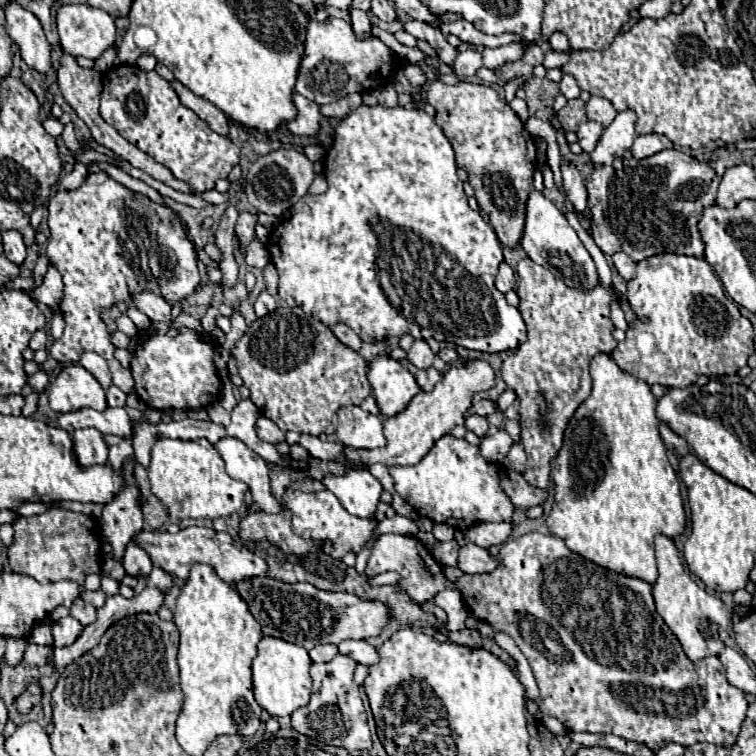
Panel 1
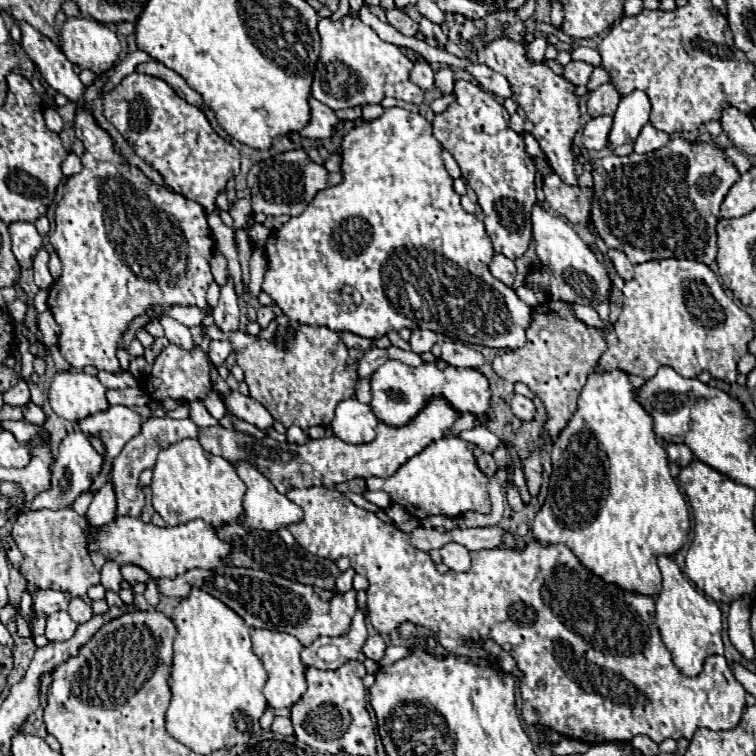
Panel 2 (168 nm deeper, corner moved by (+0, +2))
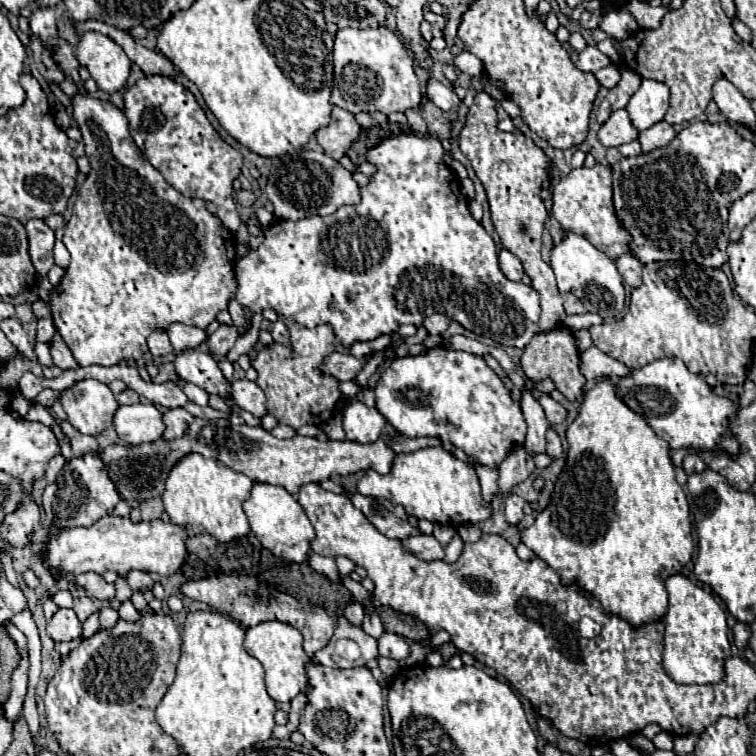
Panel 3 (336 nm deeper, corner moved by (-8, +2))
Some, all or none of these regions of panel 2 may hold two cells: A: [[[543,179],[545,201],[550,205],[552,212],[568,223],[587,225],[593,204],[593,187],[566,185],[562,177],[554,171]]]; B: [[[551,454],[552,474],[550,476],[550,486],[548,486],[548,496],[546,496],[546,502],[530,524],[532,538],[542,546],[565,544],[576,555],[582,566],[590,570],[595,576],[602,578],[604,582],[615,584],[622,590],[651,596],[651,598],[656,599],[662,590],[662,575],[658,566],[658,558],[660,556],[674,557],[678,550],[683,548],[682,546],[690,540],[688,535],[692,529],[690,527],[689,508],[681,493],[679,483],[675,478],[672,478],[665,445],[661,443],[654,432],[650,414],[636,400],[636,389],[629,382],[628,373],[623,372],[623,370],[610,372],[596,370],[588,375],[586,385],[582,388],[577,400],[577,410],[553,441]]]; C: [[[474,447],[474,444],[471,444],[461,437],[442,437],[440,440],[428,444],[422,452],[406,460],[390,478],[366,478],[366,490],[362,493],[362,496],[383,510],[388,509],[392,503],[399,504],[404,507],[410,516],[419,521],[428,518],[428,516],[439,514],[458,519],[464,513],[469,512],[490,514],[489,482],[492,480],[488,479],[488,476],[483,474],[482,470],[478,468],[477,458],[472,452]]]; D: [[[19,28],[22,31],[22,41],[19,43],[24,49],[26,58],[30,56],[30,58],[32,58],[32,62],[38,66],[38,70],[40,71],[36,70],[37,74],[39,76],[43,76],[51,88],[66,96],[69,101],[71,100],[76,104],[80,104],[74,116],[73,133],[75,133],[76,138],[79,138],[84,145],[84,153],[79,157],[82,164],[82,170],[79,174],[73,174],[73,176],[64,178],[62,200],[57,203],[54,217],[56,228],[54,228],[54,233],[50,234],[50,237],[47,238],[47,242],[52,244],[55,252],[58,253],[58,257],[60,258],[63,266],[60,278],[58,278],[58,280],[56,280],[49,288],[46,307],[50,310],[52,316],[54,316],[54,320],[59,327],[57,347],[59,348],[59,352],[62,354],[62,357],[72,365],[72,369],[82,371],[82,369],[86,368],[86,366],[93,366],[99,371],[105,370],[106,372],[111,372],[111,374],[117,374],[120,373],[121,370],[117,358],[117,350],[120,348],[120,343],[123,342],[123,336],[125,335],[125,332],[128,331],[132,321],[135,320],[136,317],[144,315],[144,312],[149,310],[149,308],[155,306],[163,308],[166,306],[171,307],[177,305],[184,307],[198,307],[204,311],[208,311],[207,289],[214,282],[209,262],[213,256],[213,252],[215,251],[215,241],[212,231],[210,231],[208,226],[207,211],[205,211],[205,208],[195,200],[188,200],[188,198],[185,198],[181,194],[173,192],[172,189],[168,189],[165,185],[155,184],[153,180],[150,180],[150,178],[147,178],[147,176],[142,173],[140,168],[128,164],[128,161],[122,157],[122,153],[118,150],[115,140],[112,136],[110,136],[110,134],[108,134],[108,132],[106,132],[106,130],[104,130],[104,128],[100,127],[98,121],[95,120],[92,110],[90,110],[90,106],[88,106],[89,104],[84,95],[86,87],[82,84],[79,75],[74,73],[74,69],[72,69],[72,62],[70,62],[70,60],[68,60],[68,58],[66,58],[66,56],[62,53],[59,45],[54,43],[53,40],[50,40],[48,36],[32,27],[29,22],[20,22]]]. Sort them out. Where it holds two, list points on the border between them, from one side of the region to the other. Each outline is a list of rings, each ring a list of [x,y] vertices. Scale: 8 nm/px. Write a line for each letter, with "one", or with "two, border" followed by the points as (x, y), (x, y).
A: one
B: one
C: two, border (366, 489), (381, 489), (393, 502)
D: one

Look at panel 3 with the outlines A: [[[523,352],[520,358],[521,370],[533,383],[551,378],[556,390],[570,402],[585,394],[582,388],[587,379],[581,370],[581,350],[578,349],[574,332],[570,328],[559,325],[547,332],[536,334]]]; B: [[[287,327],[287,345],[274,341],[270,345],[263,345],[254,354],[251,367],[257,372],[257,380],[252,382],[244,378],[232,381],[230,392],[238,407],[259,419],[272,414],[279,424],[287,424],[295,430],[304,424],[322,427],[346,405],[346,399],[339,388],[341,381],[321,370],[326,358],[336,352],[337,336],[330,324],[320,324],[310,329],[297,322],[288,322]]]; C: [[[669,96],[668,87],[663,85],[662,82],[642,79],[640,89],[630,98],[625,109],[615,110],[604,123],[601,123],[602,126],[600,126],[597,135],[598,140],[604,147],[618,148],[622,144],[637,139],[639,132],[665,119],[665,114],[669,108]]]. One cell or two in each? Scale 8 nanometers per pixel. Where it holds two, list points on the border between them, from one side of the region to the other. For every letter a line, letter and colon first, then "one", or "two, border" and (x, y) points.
A: one
B: two, border (254, 383), (263, 391), (265, 407), (269, 413)
C: two, border (626, 109), (629, 120), (638, 133)

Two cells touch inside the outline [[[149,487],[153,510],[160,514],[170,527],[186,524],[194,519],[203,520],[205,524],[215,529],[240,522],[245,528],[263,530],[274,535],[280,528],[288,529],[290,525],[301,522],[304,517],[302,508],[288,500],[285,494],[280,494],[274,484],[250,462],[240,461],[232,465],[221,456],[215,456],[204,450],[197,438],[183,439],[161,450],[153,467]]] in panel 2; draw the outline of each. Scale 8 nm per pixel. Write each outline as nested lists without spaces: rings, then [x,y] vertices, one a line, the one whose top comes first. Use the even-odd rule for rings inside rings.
[[[197,438],[183,439],[161,450],[153,467],[149,487],[153,510],[170,527],[199,519],[219,529],[222,525],[242,520],[246,484],[236,473],[235,465],[204,450]]]
[[[240,461],[235,465],[235,470],[242,482],[246,484],[246,493],[242,500],[243,515],[240,520],[241,526],[245,528],[263,530],[274,535],[280,528],[289,528],[290,525],[299,523],[304,517],[300,506],[288,500],[285,494],[280,494],[274,484],[260,473],[255,466],[248,461]]]

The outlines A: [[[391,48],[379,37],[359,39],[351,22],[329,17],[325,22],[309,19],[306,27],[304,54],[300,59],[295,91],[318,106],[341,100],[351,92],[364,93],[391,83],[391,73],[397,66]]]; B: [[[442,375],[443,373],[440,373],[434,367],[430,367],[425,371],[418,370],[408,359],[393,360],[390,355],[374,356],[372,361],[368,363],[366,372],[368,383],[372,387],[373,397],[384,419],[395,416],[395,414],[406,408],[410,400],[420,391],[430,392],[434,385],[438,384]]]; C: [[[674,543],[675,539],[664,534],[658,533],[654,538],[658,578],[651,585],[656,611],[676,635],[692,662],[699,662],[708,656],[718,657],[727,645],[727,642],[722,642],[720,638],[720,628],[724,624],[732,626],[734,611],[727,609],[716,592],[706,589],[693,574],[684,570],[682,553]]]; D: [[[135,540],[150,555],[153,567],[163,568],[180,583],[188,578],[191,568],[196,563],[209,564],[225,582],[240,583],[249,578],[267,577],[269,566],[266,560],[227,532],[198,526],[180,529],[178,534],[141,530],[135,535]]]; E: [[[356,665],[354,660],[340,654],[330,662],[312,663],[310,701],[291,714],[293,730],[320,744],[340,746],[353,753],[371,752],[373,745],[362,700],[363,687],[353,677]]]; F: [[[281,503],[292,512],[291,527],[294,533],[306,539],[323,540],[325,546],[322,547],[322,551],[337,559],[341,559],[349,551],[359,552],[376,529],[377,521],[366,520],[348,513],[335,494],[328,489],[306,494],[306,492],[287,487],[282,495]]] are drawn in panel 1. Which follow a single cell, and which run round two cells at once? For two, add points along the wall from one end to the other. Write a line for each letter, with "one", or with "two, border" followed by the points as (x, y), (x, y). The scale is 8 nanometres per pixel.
A: one
B: two, border (401, 361), (414, 377), (421, 390)
C: one
D: one
E: one
F: one

